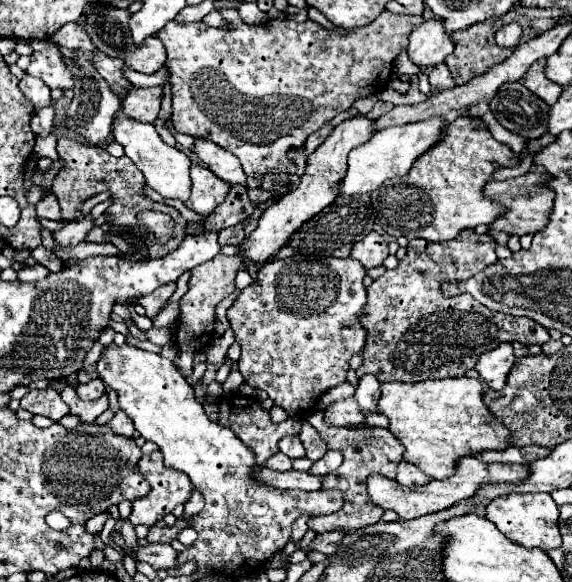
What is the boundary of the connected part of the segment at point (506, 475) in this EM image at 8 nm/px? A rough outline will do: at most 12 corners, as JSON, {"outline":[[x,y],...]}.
{"outline":[[467,456],[451,480],[399,486],[369,476],[369,496],[401,520],[447,510],[483,484],[519,484],[527,464]]}

